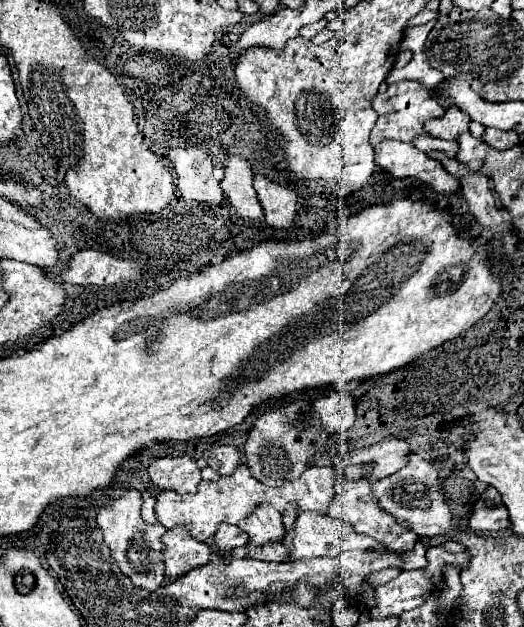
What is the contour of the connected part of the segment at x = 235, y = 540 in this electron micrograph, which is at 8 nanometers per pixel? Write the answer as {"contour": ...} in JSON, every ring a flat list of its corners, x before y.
{"contour":[[220,524,214,538,212,538,212,544,220,550,220,552,230,552,238,546,246,546,248,544,248,538,246,538,246,532,242,532,238,526,232,526,232,524]]}

